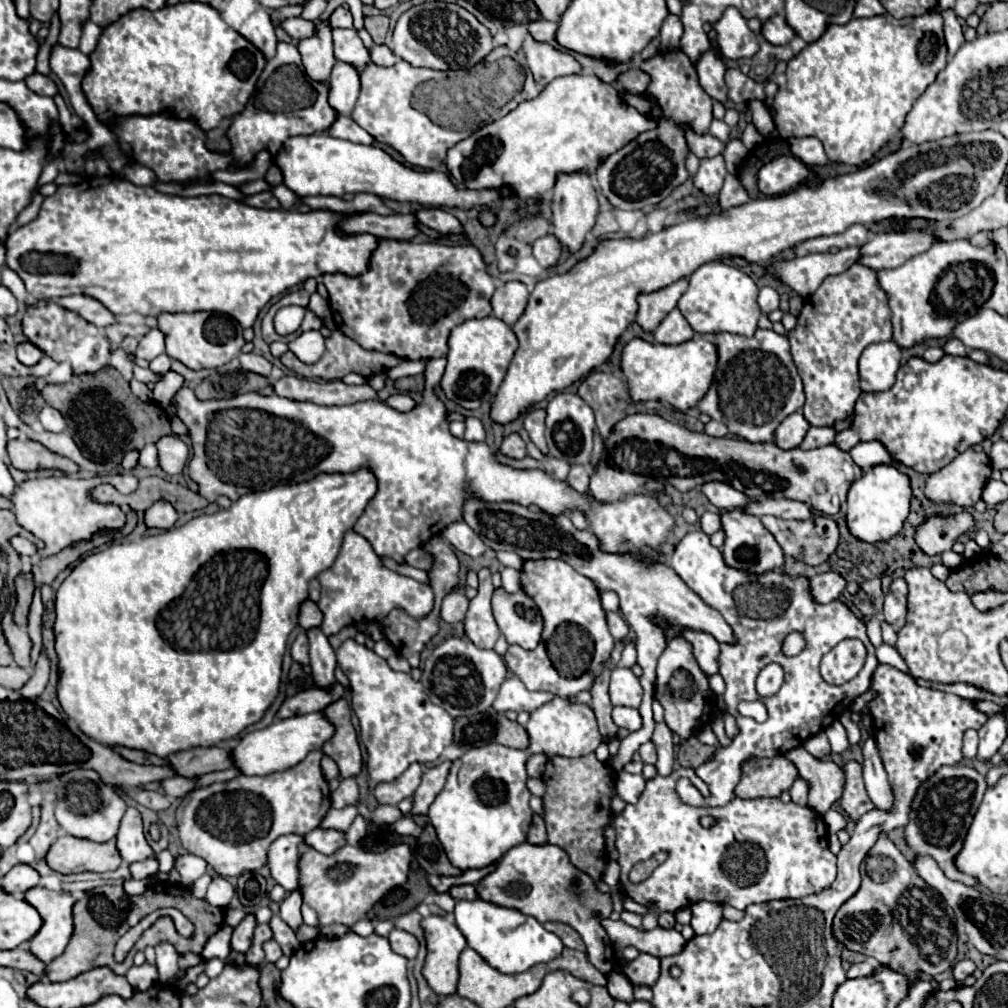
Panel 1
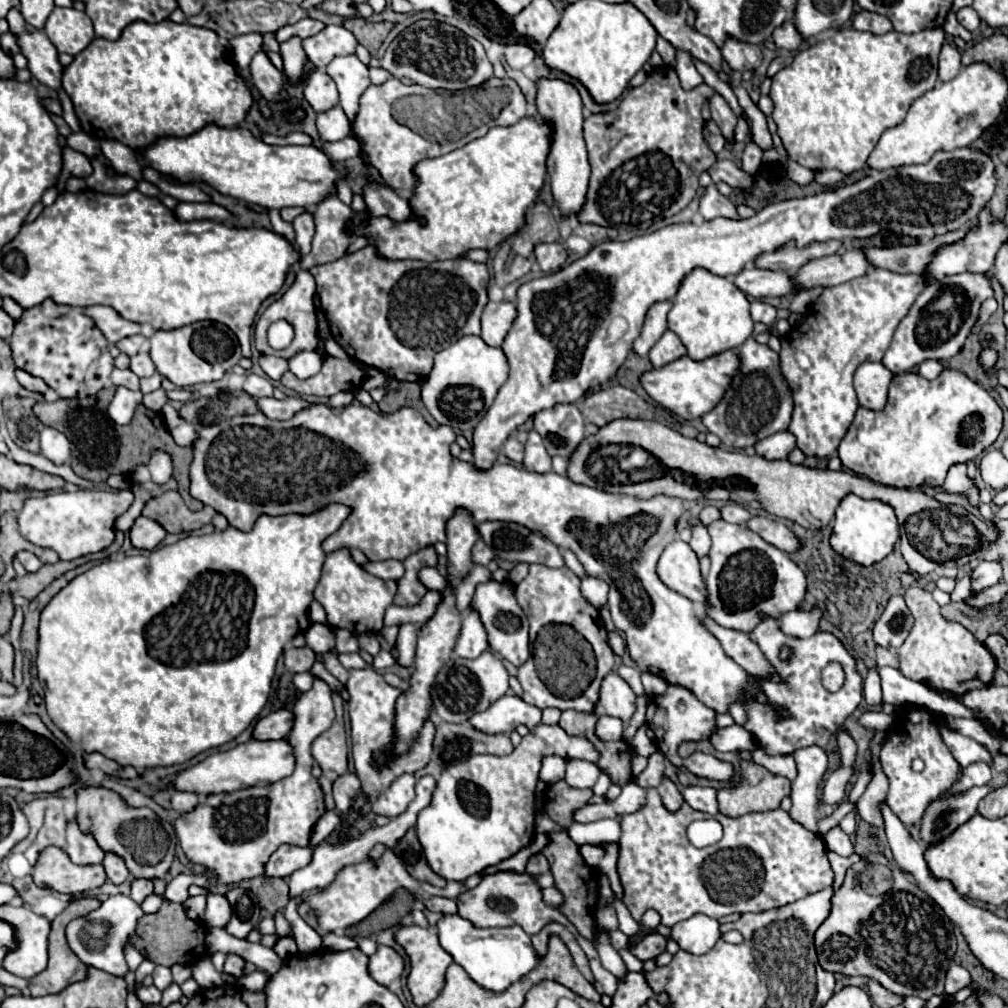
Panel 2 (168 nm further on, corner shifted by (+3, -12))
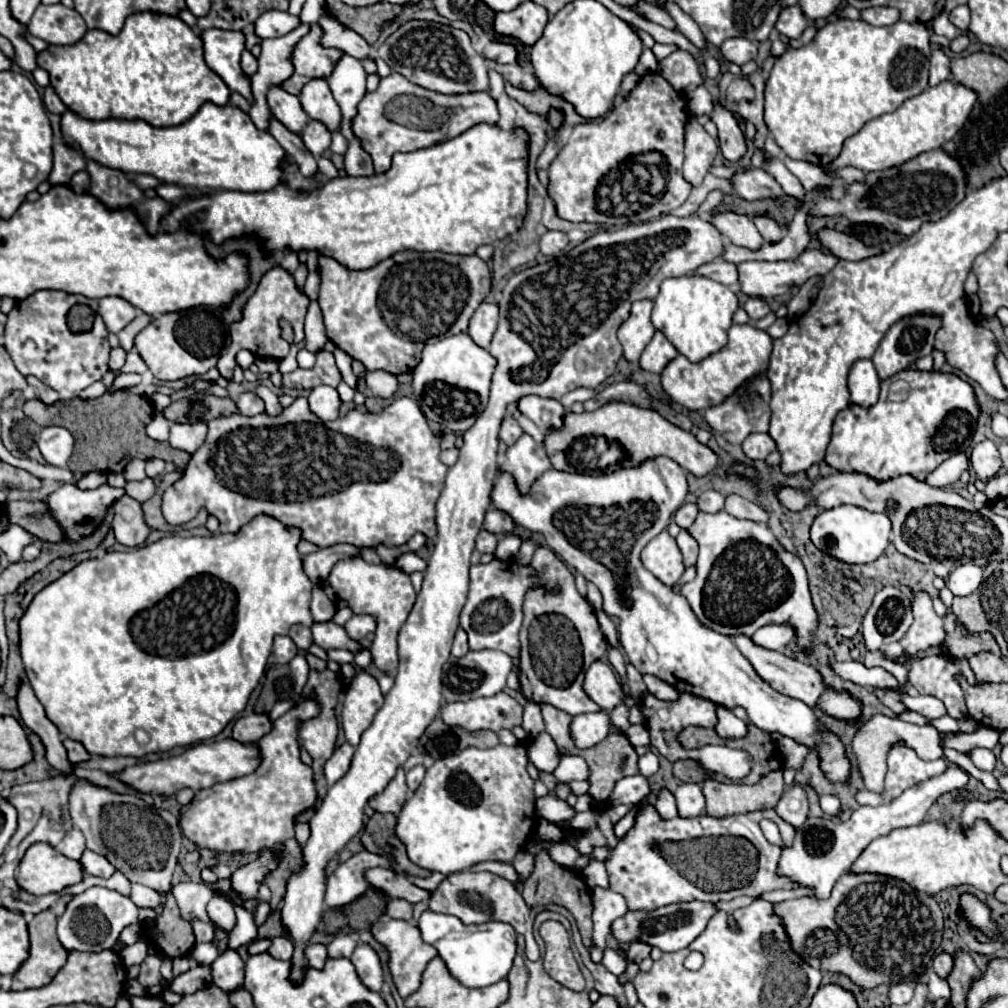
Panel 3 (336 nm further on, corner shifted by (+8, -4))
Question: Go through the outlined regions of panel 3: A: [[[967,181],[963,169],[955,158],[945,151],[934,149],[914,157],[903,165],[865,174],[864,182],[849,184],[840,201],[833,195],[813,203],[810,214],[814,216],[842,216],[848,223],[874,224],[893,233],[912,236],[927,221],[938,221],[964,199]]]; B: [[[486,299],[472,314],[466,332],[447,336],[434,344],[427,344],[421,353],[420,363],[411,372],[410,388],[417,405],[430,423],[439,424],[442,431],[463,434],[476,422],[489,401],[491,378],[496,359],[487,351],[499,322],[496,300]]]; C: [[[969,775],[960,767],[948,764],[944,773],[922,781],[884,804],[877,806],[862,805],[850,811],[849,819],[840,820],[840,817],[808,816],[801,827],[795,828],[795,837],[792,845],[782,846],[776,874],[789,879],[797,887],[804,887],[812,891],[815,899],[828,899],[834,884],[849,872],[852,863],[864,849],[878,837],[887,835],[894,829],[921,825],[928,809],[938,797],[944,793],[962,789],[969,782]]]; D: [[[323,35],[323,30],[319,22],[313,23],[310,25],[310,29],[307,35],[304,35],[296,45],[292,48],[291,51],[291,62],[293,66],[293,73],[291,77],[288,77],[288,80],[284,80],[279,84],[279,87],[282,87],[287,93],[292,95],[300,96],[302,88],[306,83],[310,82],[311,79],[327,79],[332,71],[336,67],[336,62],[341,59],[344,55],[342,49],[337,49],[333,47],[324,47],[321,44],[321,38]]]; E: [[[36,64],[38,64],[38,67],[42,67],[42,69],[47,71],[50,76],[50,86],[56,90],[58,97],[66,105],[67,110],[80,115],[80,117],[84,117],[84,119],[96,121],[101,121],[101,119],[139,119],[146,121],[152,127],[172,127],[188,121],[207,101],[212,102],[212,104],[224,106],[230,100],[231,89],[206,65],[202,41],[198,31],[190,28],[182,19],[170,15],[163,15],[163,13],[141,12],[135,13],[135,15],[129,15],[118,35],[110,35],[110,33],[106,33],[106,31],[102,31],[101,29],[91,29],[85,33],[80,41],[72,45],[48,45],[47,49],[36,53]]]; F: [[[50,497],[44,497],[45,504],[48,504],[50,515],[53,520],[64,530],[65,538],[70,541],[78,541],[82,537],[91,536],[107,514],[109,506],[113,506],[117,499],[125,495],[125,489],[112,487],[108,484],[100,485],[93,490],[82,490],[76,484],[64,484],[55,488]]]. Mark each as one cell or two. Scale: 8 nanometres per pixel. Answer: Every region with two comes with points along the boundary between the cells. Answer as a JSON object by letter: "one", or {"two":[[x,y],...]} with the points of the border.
{"A":"one","B":{"two":[[464,332],[477,344],[486,349]]},"C":"one","D":"one","E":"one","F":"one"}

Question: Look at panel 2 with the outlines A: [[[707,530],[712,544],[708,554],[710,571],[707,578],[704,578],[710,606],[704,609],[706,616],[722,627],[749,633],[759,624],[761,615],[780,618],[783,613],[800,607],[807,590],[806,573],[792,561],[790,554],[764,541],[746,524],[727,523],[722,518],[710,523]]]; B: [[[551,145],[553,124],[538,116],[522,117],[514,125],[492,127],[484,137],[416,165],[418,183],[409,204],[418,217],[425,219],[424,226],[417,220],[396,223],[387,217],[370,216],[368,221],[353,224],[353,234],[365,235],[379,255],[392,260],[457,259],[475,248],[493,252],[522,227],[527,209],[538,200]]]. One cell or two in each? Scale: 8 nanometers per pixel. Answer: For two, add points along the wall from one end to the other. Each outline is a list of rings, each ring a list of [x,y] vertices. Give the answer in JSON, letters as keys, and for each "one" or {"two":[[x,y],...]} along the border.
{"A":"one","B":"one"}

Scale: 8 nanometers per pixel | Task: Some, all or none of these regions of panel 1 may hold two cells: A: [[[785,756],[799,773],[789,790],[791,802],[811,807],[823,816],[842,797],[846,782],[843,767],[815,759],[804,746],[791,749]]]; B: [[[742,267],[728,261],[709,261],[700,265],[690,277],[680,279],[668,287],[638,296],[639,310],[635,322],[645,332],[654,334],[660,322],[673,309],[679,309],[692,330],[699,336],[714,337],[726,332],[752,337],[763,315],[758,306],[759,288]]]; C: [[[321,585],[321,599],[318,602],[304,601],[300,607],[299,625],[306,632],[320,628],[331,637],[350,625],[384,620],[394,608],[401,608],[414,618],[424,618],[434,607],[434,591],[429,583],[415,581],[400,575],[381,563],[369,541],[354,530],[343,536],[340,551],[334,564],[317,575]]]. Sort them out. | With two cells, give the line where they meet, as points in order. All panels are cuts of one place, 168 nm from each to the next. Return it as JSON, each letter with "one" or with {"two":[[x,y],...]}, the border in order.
{"A":{"two":[[798,776],[801,776],[809,785],[807,805]]},"B":{"two":[[687,278],[688,284],[677,299],[677,307]]},"C":{"two":[[317,602],[319,611],[323,615],[319,627]]}}

